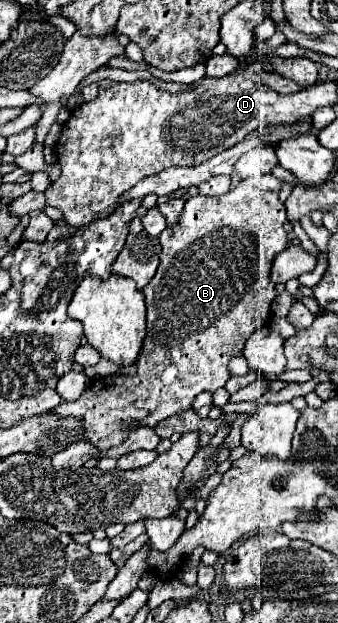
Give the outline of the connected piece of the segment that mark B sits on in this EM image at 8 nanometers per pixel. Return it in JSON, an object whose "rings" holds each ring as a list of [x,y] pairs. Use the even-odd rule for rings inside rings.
{"rings":[[[275,177],[241,179],[229,193],[221,197],[195,195],[185,203],[185,215],[173,227],[159,235],[161,263],[155,277],[145,285],[147,301],[147,333],[141,347],[141,357],[135,361],[135,375],[107,375],[93,379],[77,401],[63,401],[53,411],[59,417],[83,421],[83,441],[89,441],[99,451],[121,445],[129,431],[137,427],[155,427],[159,421],[191,409],[201,391],[215,391],[231,377],[229,361],[243,355],[249,335],[271,321],[271,301],[275,285],[269,281],[269,269],[277,253],[287,247],[283,223],[287,219],[285,205],[279,201],[281,181]],[[137,421],[135,427],[129,427]]]}

